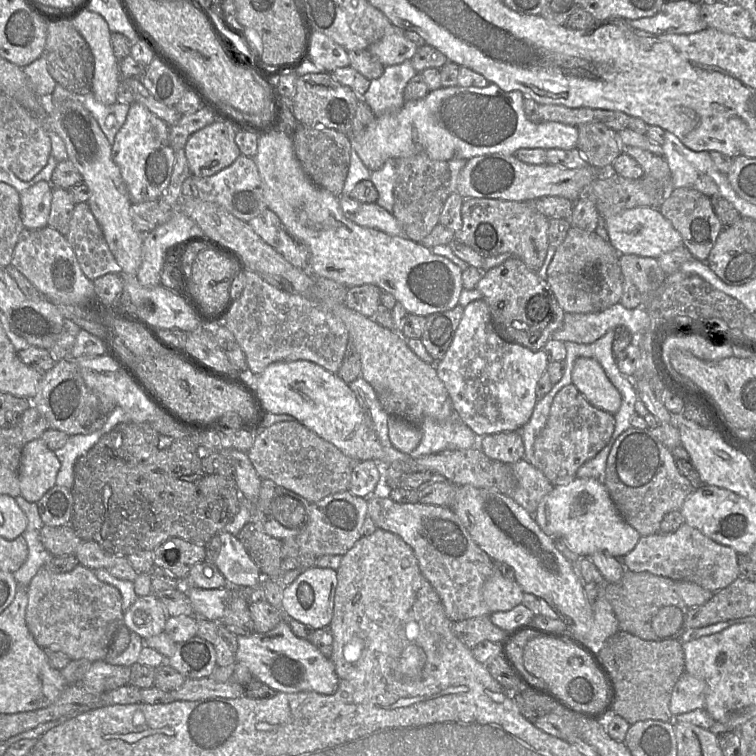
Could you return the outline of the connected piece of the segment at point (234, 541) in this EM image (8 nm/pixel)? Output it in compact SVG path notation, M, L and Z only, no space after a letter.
M226 532L219 534L221 549L214 564L227 580L227 585L240 589L261 586L264 577L240 540Z

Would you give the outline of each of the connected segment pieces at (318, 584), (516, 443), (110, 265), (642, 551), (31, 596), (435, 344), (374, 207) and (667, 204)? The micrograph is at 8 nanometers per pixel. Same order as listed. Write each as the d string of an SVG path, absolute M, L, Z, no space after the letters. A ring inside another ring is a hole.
M331 568L305 570L283 590L285 614L314 630L330 626L338 578Z
M519 431L485 435L479 439L478 447L488 458L506 464L513 464L524 458L525 448Z
M87 202L75 205L65 238L73 249L81 270L90 280L94 281L108 273L122 274Z
M686 523L672 533L641 536L634 549L623 559L625 570L693 582L711 592L727 587L740 576L738 553L733 548L718 544Z
M77 565L65 573L53 573L46 567L40 569L27 591L26 625L40 647L59 650L70 660L86 659L95 662L106 658L114 635L123 624L122 597L118 589L100 581L93 570Z
M464 307L437 312L426 317L421 341L434 361L440 361L450 347L463 316Z
M361 203L353 217L357 225L380 230L392 236L403 235L402 228L391 212L386 211L377 203Z
M675 188L667 195L659 209L661 214L681 234L683 244L693 257L706 262L718 235L724 228L714 212L710 197L695 189Z

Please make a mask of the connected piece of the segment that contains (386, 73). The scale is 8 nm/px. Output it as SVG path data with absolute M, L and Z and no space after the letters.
M410 60L386 66L379 78L370 80L368 90L360 98L367 103L375 116L396 112L404 105L404 89L416 74Z

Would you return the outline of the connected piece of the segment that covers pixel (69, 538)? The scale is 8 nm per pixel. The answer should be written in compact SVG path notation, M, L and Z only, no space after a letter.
M44 525L40 531L40 540L54 557L75 555L77 547L82 542L70 525Z

